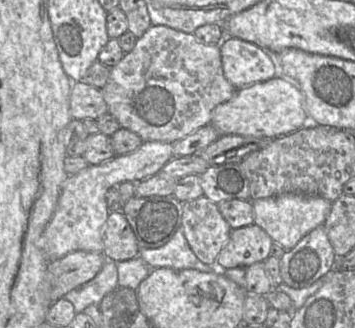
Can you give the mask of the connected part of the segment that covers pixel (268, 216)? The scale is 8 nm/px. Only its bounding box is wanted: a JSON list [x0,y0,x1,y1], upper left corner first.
[250,193,332,250]

